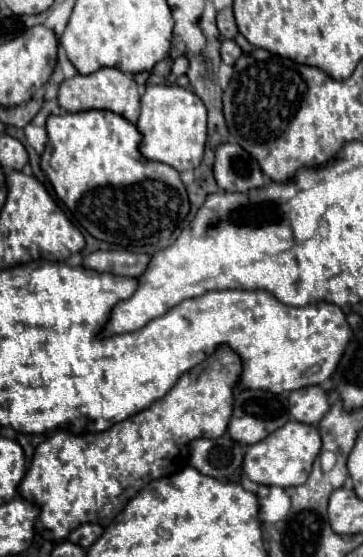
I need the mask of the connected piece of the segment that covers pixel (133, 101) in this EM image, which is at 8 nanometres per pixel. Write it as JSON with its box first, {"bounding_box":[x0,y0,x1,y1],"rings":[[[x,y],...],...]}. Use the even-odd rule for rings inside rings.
{"bounding_box":[58,67,140,123],"rings":[[[102,67],[92,75],[76,75],[68,81],[64,81],[58,91],[58,103],[60,103],[60,107],[64,107],[70,113],[90,111],[90,109],[106,109],[106,111],[126,117],[132,123],[136,123],[138,115],[140,115],[138,85],[134,83],[132,77],[128,77],[122,71],[112,69],[112,67]]]}

